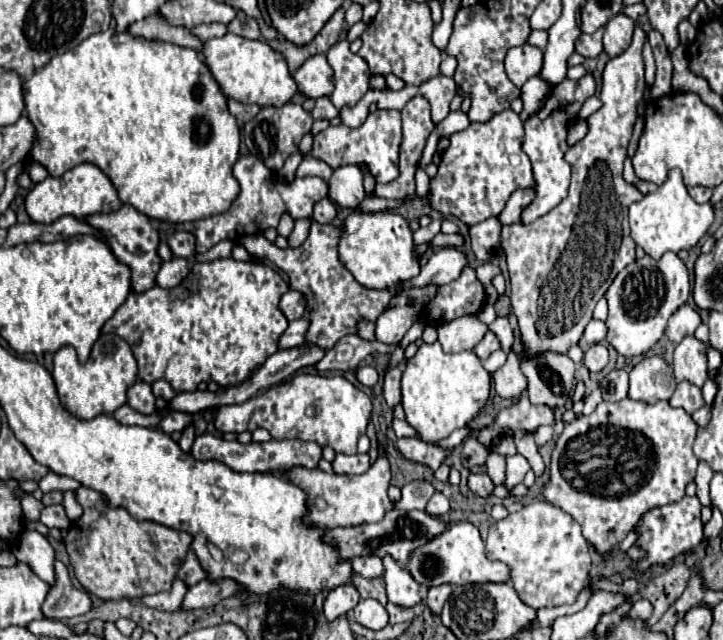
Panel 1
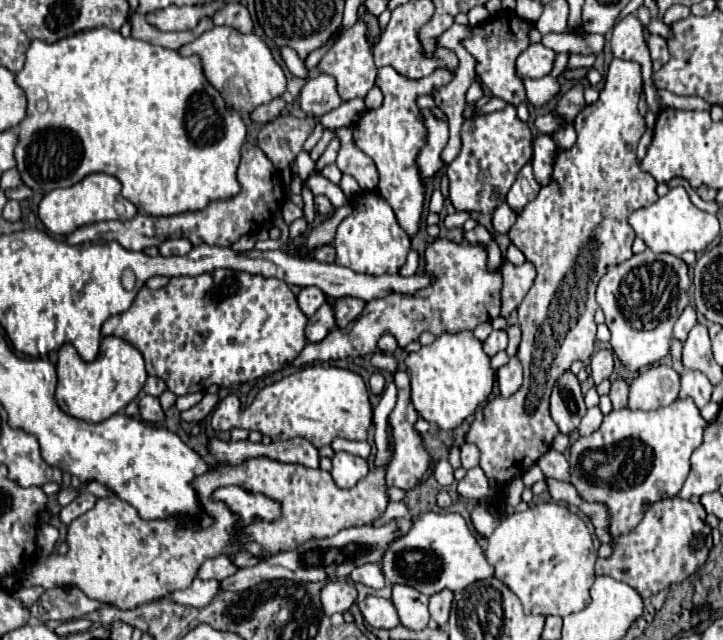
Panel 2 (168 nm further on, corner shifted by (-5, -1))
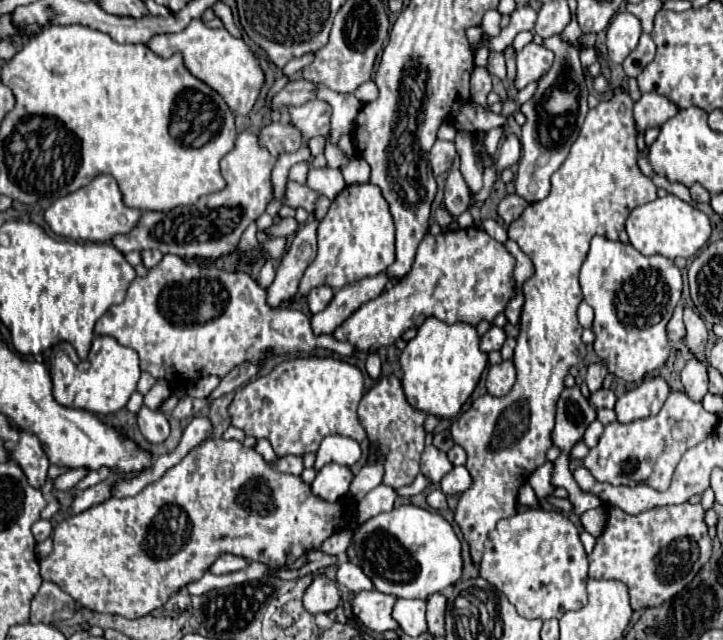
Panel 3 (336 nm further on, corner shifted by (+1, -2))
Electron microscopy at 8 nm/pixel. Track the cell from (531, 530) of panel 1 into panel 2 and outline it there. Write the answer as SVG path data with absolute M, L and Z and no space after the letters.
M534 503L526 511L508 515L500 521L500 525L488 537L486 559L496 569L496 577L518 595L526 613L566 617L584 609L590 601L588 589L594 581L594 563L598 559L598 551L592 545L592 535L586 523L578 515L570 513L558 503Z

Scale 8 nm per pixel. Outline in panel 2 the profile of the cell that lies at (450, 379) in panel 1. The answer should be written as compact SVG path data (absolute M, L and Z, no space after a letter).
M472 331L460 333L442 333L436 337L432 345L424 345L418 353L410 353L406 357L406 367L412 383L412 405L422 419L436 425L442 431L452 431L464 423L468 415L472 415L480 403L484 403L494 387L494 369L490 367L488 355L482 351L482 343L472 335Z

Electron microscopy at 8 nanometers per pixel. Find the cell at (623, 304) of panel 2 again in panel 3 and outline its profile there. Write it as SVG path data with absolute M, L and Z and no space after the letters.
M594 236L580 270L580 286L584 292L584 300L594 308L594 352L614 376L626 382L640 382L648 372L664 366L670 354L666 324L682 294L682 274L670 258L664 258L660 254L642 256L632 244Z

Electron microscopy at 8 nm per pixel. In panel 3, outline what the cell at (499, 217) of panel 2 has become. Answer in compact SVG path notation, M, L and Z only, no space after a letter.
M506 194L504 200L498 206L498 214L500 214L500 218L506 224L510 224L510 222L514 222L522 214L522 210L526 206L528 206L528 202L522 196L518 196L518 194Z

